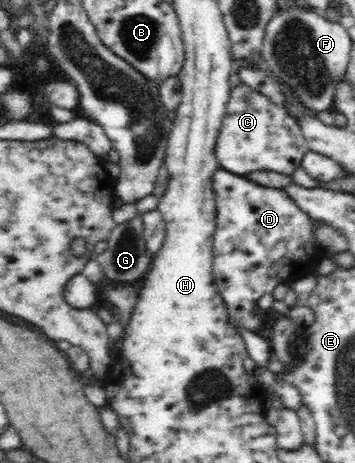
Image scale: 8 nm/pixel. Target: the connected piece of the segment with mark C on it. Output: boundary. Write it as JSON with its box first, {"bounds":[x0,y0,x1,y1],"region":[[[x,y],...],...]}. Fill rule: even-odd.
{"bounds":[215,83,308,178],"region":[[[244,83],[231,90],[215,147],[220,168],[242,178],[250,175],[250,171],[262,170],[272,170],[291,177],[308,150],[298,120],[286,109],[276,106],[268,96]]]}

